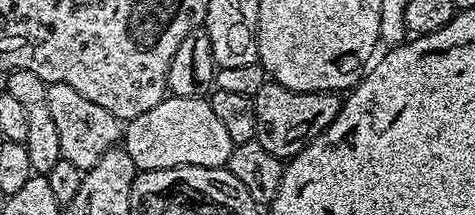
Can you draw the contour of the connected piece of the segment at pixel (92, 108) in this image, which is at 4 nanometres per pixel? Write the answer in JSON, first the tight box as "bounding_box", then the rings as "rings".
{"bounding_box":[47,83,123,169],"rings":[[[51,83],[47,86],[47,105],[51,109],[51,121],[59,132],[61,158],[82,169],[94,167],[103,153],[114,150],[123,135],[123,127],[114,115],[107,113],[103,105],[87,101],[83,93],[71,89],[66,83]]]}

